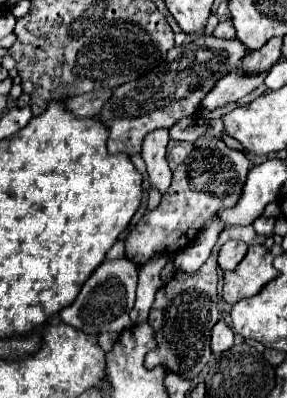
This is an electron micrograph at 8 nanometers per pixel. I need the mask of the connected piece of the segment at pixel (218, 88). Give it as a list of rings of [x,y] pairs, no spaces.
[[[231,71],[229,75],[221,77],[221,81],[217,81],[217,85],[207,93],[201,105],[207,111],[215,111],[219,107],[225,107],[227,103],[235,103],[255,91],[263,83],[263,79],[265,75],[243,75],[239,71]]]

